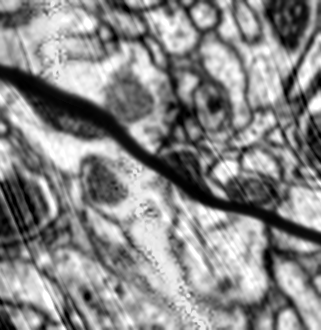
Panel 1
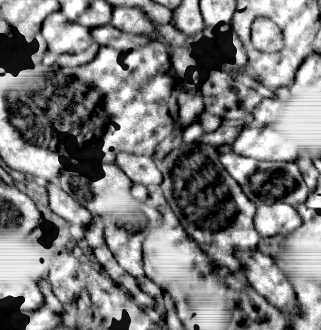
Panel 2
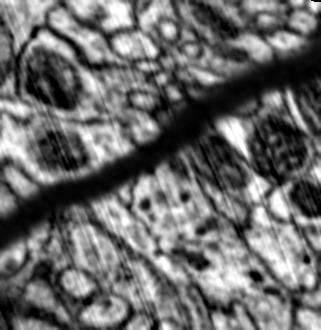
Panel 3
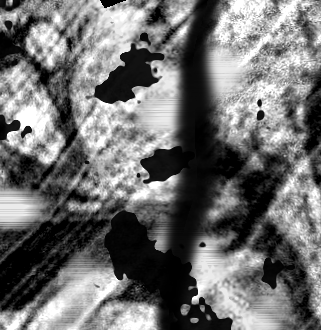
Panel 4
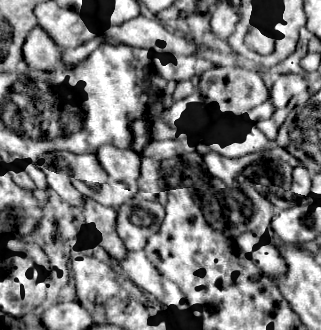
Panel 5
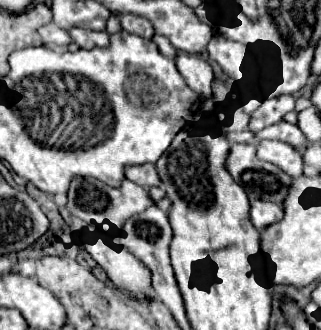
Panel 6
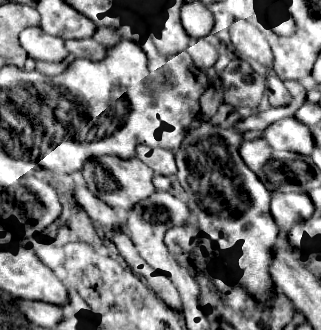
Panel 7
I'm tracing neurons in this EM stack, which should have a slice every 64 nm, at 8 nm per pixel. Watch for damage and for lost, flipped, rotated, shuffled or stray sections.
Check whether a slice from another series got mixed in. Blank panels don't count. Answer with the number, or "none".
4

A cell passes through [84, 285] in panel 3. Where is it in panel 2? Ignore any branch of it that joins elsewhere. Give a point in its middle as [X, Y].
[39, 323]

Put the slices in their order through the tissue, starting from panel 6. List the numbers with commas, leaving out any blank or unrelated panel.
6, 1, 7, 2, 5, 3

